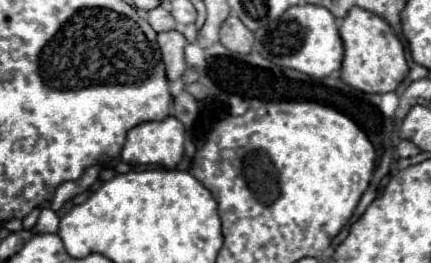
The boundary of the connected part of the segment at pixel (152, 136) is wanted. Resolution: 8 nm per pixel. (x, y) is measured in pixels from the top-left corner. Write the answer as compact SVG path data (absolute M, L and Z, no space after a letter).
M175 117L141 123L127 133L121 159L131 165L163 165L173 169L183 157L185 127Z

